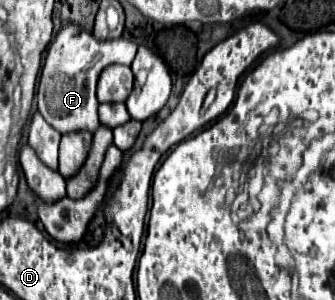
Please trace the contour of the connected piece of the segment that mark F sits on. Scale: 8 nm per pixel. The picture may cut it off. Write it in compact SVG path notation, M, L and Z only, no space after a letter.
M63 23L61 31L55 35L47 49L45 65L41 69L37 105L43 119L61 135L75 131L95 133L95 129L101 125L97 117L99 101L95 97L99 75L107 65L131 65L135 53L137 45L133 41L127 41L123 37L115 41L97 41L83 27L75 23Z

